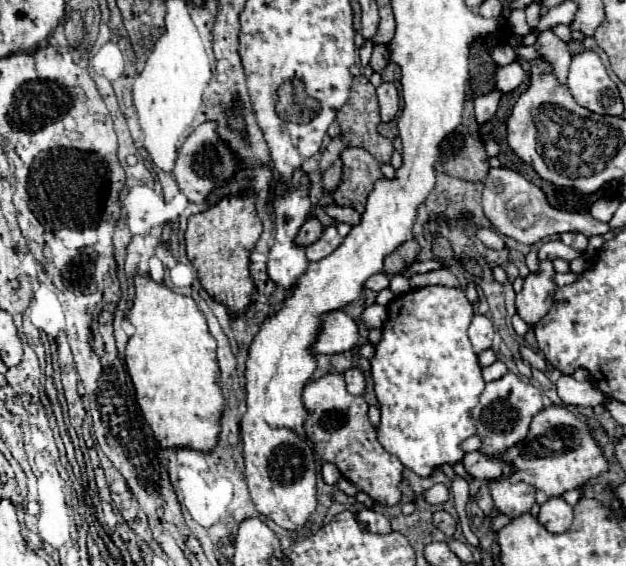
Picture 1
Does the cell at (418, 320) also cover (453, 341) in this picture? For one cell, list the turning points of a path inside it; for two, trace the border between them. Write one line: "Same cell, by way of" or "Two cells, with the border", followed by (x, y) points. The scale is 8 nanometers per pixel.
Same cell, by way of (434, 330)

